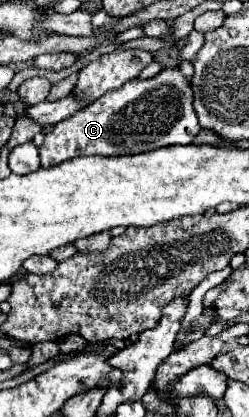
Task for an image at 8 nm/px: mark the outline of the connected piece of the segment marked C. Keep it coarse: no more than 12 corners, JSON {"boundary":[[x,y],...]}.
{"boundary":[[177,67],[133,79],[53,125],[43,167],[193,143]]}

